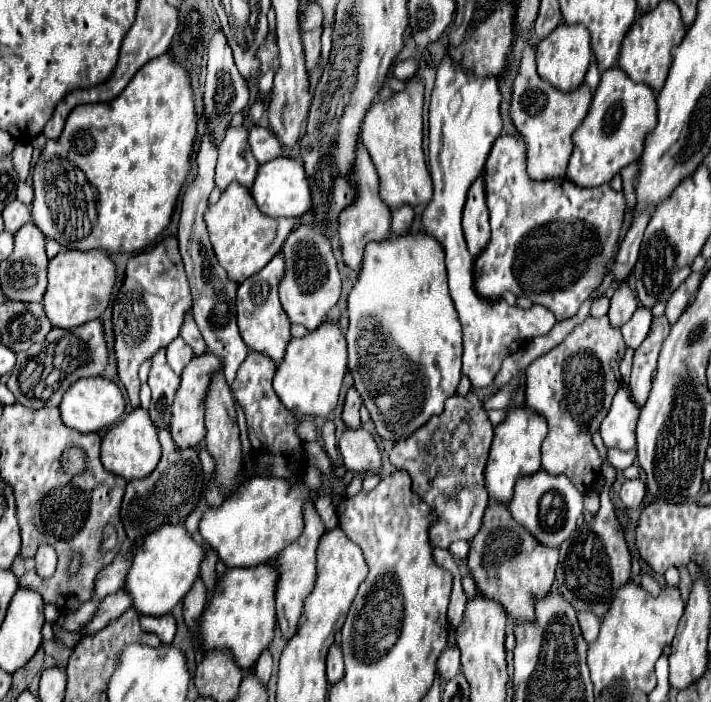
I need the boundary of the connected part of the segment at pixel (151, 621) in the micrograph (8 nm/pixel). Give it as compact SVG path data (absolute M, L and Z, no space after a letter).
M172 614L168 616L140 616L140 624L146 632L156 632L164 644L170 644L176 632L176 620Z

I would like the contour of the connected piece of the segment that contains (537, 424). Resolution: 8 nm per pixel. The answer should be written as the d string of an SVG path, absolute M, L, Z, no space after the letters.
M524 406L508 410L506 420L496 426L496 434L488 454L488 464L484 470L484 486L490 498L494 498L500 504L508 504L508 500L512 500L516 480L522 476L532 476L542 468L540 444L546 438L546 434L548 434L548 424L542 416L526 410Z

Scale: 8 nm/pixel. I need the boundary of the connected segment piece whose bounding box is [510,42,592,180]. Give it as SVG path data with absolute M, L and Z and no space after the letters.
M524 42L518 74L512 84L510 118L526 142L526 172L532 180L564 178L572 154L572 134L588 114L592 92L586 84L572 92L560 92L544 82L536 72L534 46Z

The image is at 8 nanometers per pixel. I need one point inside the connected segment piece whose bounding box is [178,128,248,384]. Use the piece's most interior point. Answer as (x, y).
(214, 295)

